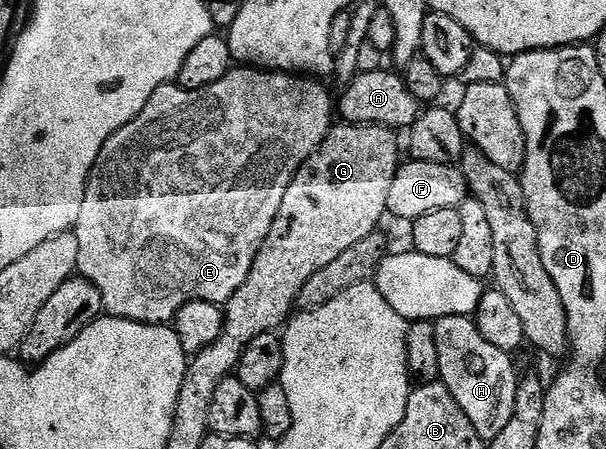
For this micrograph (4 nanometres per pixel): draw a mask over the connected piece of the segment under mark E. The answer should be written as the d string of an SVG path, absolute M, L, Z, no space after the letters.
M250 65L232 66L231 72L221 77L221 81L213 81L213 85L196 91L187 91L180 87L178 82L172 81L161 85L157 93L149 97L145 109L136 119L129 121L129 125L117 129L117 133L109 137L99 154L91 182L87 184L85 205L82 206L81 217L73 229L79 241L78 274L93 281L101 289L103 309L108 316L138 323L167 325L185 305L193 301L226 305L233 293L237 293L237 289L245 285L249 273L255 267L255 259L270 237L273 225L281 213L281 205L285 201L285 193L289 193L289 185L331 134L331 118L336 118L337 107L333 102L333 95L331 99L330 93L319 83L322 82L315 77L304 77L285 71L269 71Z

